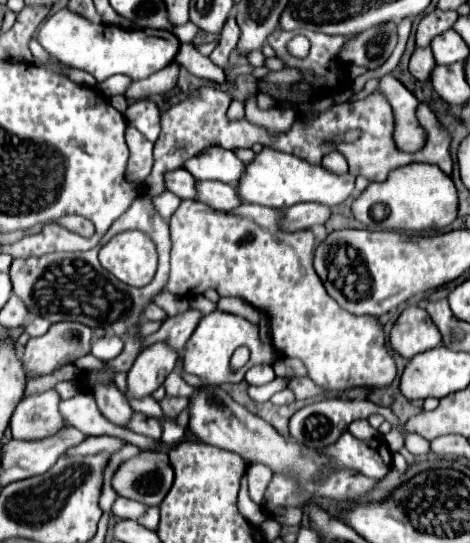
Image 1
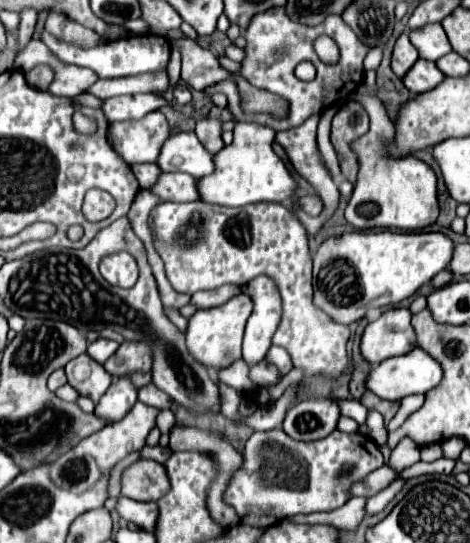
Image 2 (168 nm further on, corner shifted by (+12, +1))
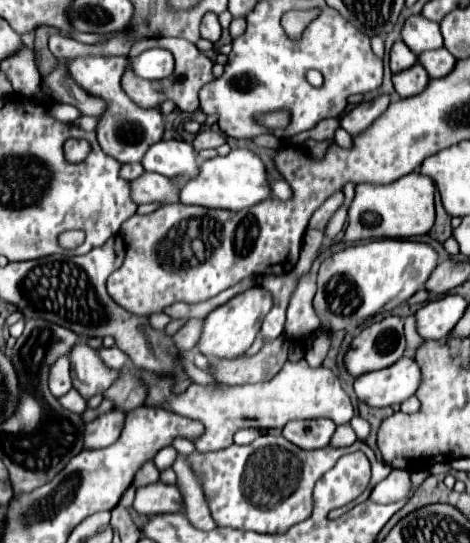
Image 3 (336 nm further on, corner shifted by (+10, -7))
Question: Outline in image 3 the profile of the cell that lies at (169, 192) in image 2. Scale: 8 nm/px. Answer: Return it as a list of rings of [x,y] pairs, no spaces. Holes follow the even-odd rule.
[[[142,173],[134,183],[130,183],[130,195],[134,195],[134,203],[178,203],[178,187],[172,185],[170,179],[158,173]]]

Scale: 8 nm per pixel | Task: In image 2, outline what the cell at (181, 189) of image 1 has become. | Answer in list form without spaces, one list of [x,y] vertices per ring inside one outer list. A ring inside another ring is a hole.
[[[142,163],[138,167],[132,167],[132,171],[142,189],[152,189],[160,177],[160,167],[156,167],[156,163]]]

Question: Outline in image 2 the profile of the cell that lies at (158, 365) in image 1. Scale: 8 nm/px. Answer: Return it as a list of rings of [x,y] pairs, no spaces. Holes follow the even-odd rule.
[[[122,375],[122,377],[116,377],[114,383],[108,387],[104,397],[96,405],[94,413],[114,423],[114,421],[120,421],[136,401],[138,401],[138,387],[132,383],[130,375]]]

